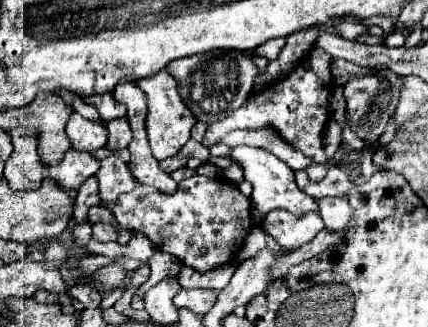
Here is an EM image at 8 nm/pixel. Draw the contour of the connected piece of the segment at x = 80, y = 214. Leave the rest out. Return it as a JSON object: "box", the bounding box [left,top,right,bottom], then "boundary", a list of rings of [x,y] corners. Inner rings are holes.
{"box":[75,177,101,223],"boundary":[[[89,177],[81,185],[79,195],[75,199],[75,223],[87,221],[87,209],[93,205],[99,205],[99,203],[101,203],[101,199],[99,199],[99,191],[97,191],[97,179]]]}

